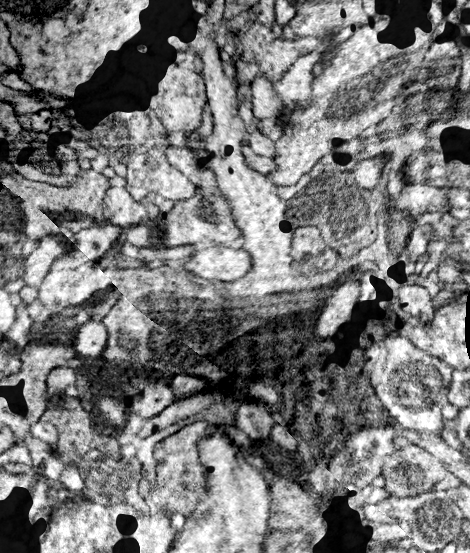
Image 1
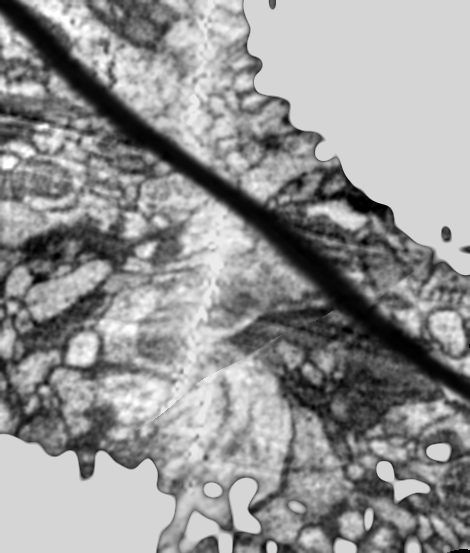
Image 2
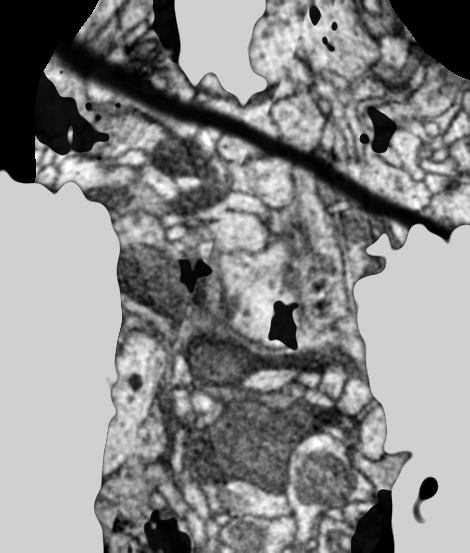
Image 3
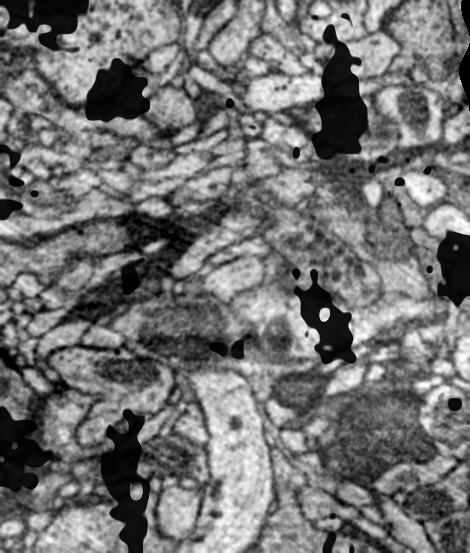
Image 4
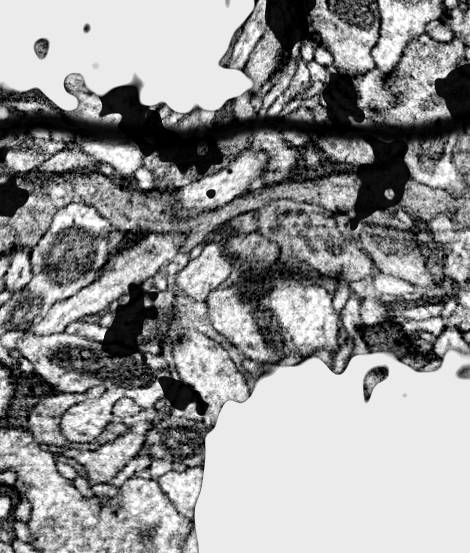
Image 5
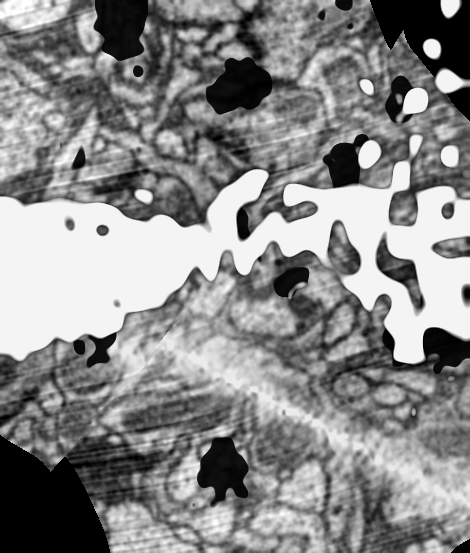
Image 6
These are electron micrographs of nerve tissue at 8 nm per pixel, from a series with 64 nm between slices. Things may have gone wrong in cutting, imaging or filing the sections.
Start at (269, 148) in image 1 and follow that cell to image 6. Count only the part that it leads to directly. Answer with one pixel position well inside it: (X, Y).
(170, 142)

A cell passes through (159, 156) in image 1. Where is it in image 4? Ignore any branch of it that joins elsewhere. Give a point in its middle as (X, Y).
(214, 184)

